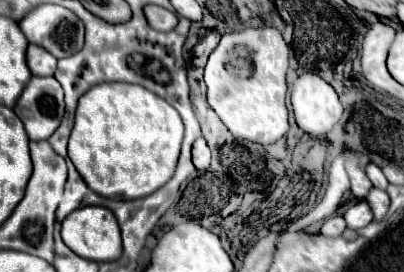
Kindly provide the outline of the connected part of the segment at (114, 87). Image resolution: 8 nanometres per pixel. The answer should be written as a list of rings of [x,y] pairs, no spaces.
[[[96,84],[80,96],[68,142],[68,158],[96,194],[134,200],[164,186],[176,168],[184,124],[160,96],[138,84]]]

